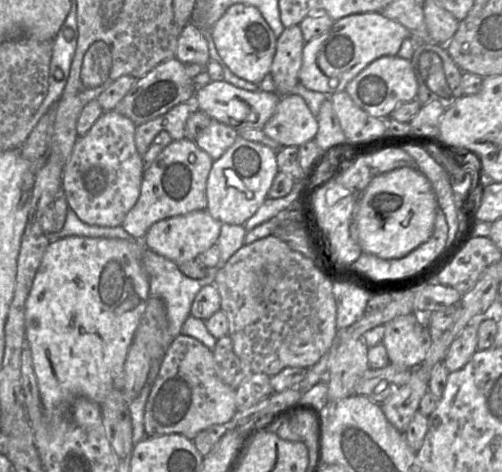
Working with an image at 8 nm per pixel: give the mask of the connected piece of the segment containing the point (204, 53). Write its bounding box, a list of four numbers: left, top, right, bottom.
[175,22,209,67]

